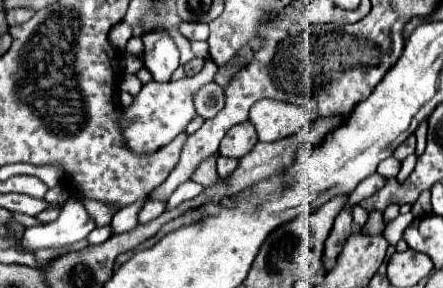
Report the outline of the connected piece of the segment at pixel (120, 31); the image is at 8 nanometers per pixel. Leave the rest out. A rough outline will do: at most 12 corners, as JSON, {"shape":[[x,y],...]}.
{"shape":[[120,22],[110,30],[110,44],[122,52],[132,28]]}

